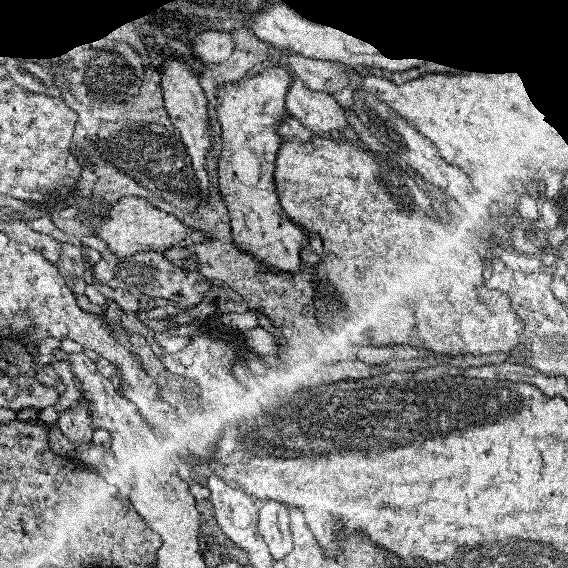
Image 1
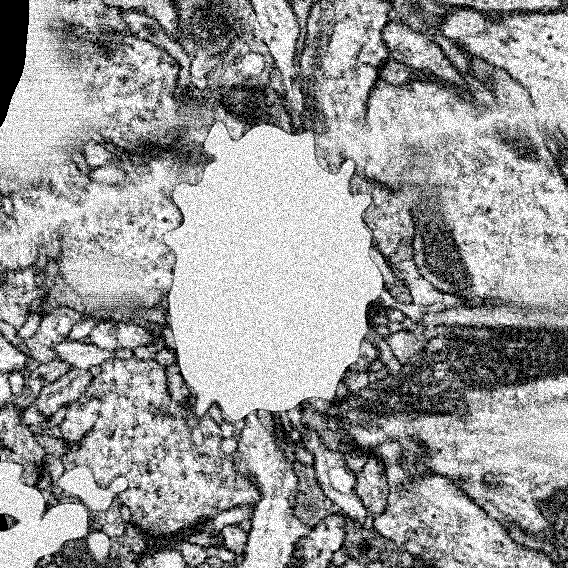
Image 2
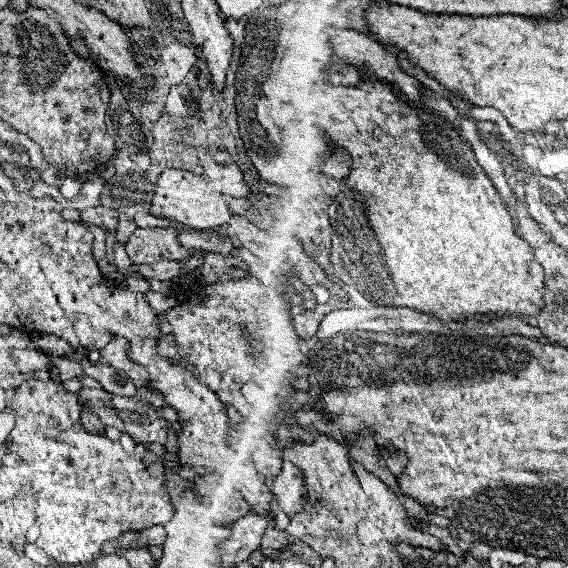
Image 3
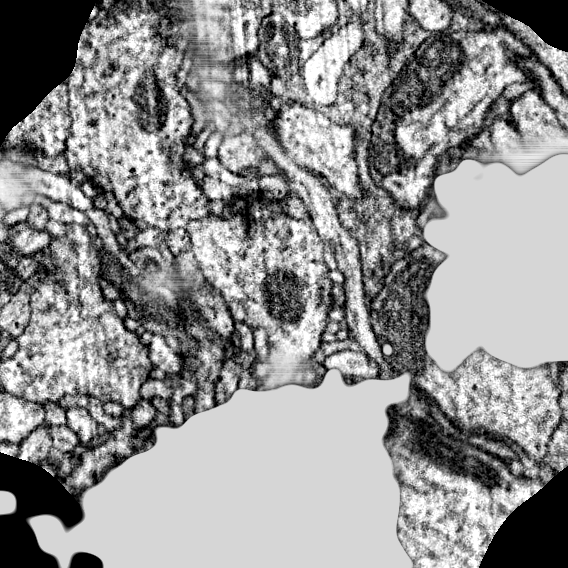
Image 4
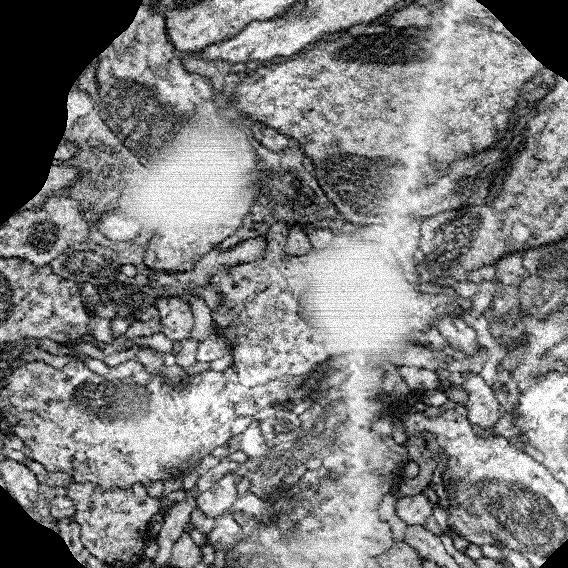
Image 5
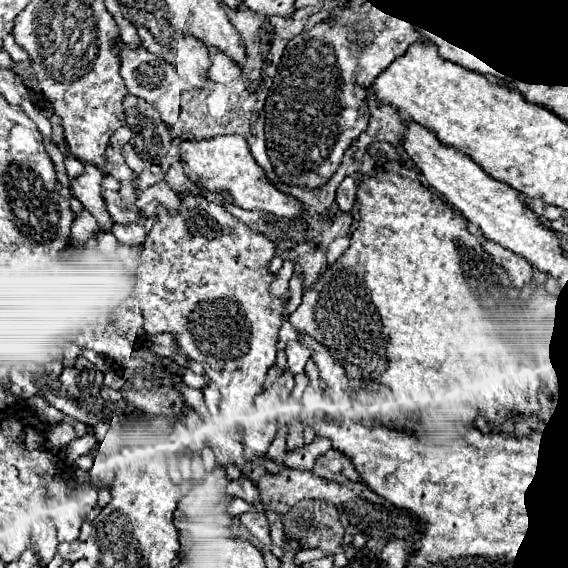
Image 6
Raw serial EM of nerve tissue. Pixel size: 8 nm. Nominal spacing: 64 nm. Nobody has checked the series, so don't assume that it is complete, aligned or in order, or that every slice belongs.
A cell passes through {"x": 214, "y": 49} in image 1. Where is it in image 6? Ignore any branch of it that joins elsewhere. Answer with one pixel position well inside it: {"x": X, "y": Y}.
{"x": 264, "y": 0}

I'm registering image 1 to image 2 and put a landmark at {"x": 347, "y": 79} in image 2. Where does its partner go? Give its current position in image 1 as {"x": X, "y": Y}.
{"x": 256, "y": 145}

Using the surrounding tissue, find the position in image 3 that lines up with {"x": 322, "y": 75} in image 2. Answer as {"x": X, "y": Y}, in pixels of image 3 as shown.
{"x": 259, "y": 96}

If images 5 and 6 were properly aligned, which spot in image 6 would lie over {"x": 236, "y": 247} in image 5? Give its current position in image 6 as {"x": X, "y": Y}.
{"x": 230, "y": 219}

